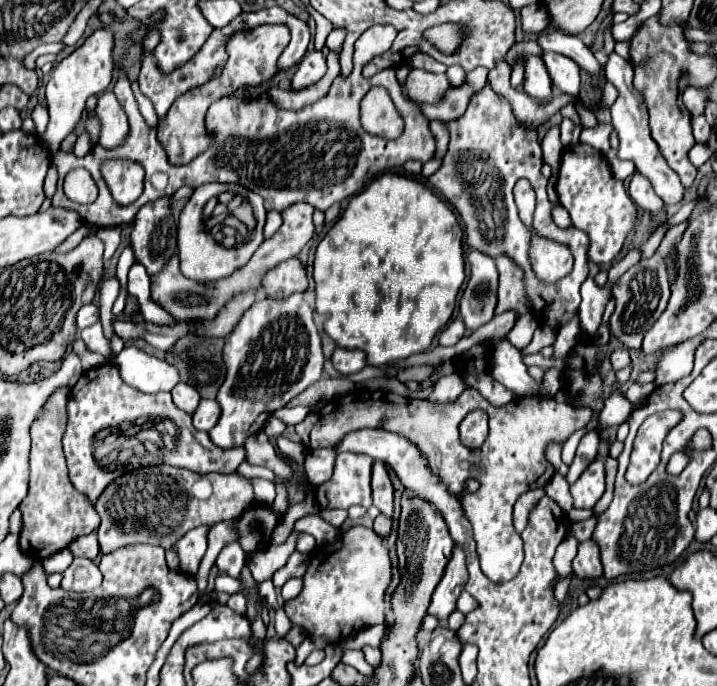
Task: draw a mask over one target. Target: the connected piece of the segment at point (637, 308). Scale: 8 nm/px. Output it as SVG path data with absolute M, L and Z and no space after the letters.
M683 221L681 225L671 227L661 245L657 247L655 255L649 259L641 259L639 263L635 263L631 269L627 269L619 281L613 285L613 297L615 297L615 311L609 319L609 333L619 339L627 349L639 349L641 341L647 333L647 329L657 321L657 317L665 311L665 305L669 301L669 273L667 273L667 259L671 257L671 247L673 243L677 243L677 237L683 235L687 221Z

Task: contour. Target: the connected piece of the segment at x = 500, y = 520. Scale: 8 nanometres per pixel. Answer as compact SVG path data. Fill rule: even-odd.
M471 387L449 403L405 397L397 397L395 403L393 393L373 391L361 399L353 397L353 393L331 399L323 409L311 411L301 423L297 423L295 431L307 449L311 449L311 445L313 449L333 447L347 433L365 427L393 431L405 435L405 439L413 441L421 449L429 461L429 471L437 473L437 477L449 485L451 493L461 493L467 479L477 479L481 489L475 493L461 493L461 507L465 509L465 517L473 527L483 573L495 583L505 583L519 573L523 563L523 541L513 529L511 521L515 501L521 493L535 487L545 487L551 481L555 467L545 457L547 445L569 439L573 431L583 429L591 421L591 415L593 411L587 407L575 409L567 403L557 403L553 397L549 397L549 407L545 397L539 397L539 401L513 399L509 405L495 407L485 403L481 393ZM473 409L485 409L489 413L489 432L481 449L467 449L459 441L457 427Z

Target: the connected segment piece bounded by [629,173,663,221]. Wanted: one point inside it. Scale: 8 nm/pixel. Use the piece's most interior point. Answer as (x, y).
(641, 192)

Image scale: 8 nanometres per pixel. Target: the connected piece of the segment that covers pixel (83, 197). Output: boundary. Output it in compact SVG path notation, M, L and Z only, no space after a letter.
M75 169L65 177L65 195L77 203L93 203L97 199L97 187L87 171Z

